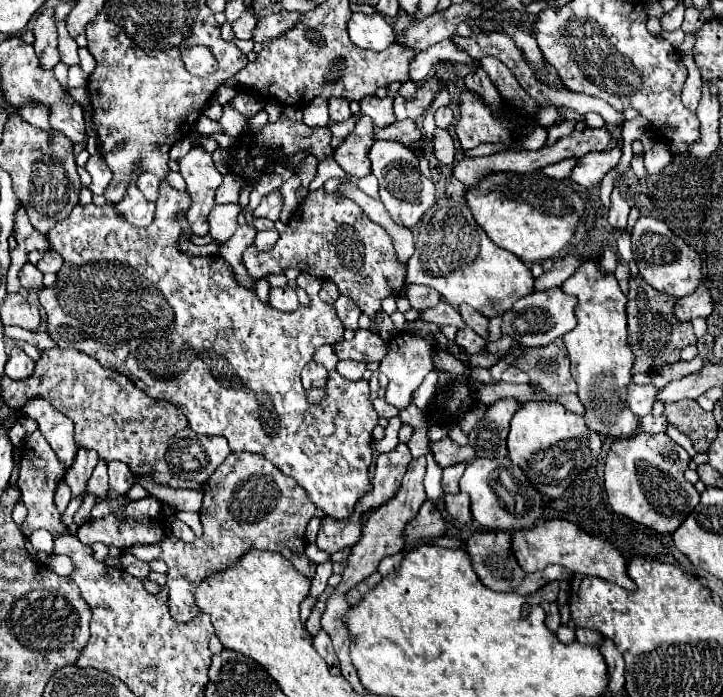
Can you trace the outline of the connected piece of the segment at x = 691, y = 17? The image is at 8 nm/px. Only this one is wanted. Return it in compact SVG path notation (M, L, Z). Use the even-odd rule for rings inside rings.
M688 7L686 9L686 15L684 15L682 29L684 29L684 33L696 33L704 25L704 21L706 19L702 17L702 13L696 7Z

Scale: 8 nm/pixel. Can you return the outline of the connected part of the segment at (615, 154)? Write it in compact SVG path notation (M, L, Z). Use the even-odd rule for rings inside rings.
M620 147L606 149L604 153L586 153L578 159L578 165L574 167L570 179L582 187L594 187L620 161L620 155Z

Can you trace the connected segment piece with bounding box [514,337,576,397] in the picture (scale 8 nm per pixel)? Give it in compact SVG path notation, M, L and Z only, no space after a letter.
M562 337L546 347L524 347L524 355L514 361L516 367L530 375L530 383L544 389L544 393L558 397L560 391L576 393L576 383L572 381L568 369L568 353Z

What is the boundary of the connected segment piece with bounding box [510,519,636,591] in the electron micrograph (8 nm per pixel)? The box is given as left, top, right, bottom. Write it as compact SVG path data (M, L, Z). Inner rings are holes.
M552 519L552 521L540 523L532 529L512 531L510 541L512 541L512 553L518 561L518 565L526 573L536 573L540 569L546 569L548 565L562 565L574 573L596 575L596 577L616 583L628 591L636 589L634 581L626 573L626 559L608 541L584 533L582 529L578 529L574 523L570 523L566 519Z

